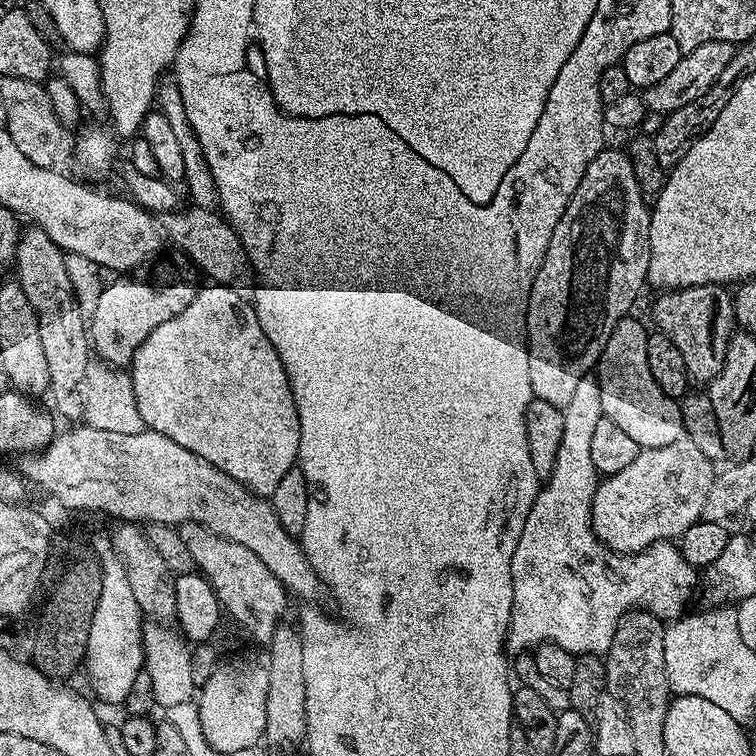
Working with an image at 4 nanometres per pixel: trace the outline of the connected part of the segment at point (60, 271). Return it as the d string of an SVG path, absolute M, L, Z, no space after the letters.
M35 226L25 227L16 243L14 276L26 298L30 298L30 306L34 306L38 318L38 334L42 334L42 351L46 353L50 369L48 393L53 404L51 407L61 421L80 422L84 418L81 386L90 359L90 332L66 272L65 255L50 234Z

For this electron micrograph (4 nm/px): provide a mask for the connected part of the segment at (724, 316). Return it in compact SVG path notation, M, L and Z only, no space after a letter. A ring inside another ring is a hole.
M703 284L702 286L690 286L689 288L674 288L659 293L656 305L652 308L652 316L656 319L655 327L663 332L674 346L682 353L682 362L686 362L686 370L693 381L704 380L710 382L719 374L726 359L728 341L734 335L736 324L733 293L722 284Z

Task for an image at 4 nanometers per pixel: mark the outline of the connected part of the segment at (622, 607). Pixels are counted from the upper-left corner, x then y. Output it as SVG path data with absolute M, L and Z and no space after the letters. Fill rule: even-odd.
M589 374L578 382L570 402L562 409L562 442L558 442L558 456L554 470L543 481L534 502L526 514L526 526L517 538L508 569L510 581L510 611L506 644L513 653L535 649L538 644L557 644L562 650L582 655L607 653L620 619L633 610L654 614L665 622L673 622L685 615L692 591L696 588L697 569L682 558L679 547L661 542L641 552L615 552L597 538L592 529L592 503L598 483L598 473L590 459L590 441L598 422L604 417L600 381Z

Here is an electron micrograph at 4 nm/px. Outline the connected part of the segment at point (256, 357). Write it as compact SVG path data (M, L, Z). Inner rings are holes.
M213 282L207 286L209 288L201 287L197 291L194 302L190 302L190 306L186 306L186 310L182 310L182 314L174 314L174 318L170 318L170 322L162 322L162 326L153 330L150 338L146 338L146 342L142 342L142 346L138 346L130 365L134 399L146 429L158 434L166 434L166 438L178 442L178 446L186 446L190 450L190 454L198 454L198 458L206 458L206 462L218 466L218 470L227 472L230 478L237 480L243 488L253 492L255 496L268 498L271 497L274 486L278 486L278 482L282 482L282 478L297 463L296 455L300 445L300 419L298 410L294 406L294 394L290 390L290 382L286 378L282 358L278 358L278 350L274 350L274 346L270 346L270 338L266 338L266 334L262 331L255 307L249 301L247 304L244 301L245 297L232 288Z

